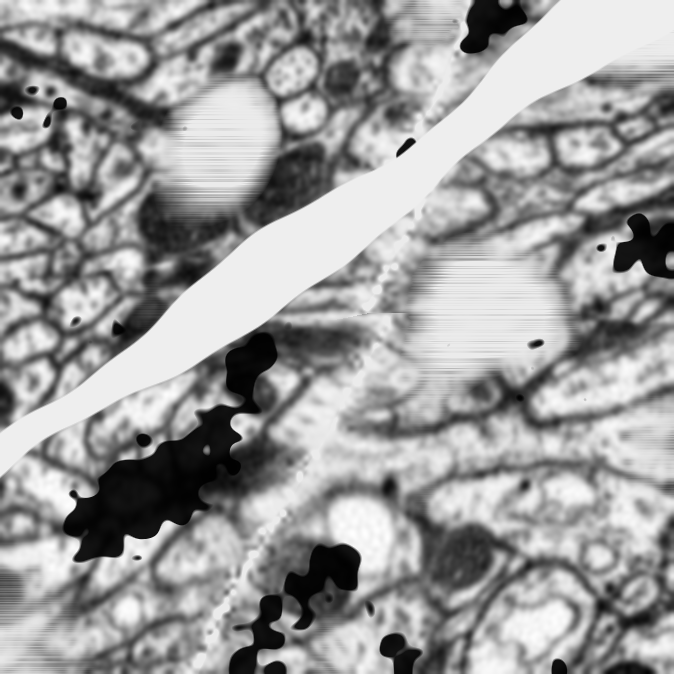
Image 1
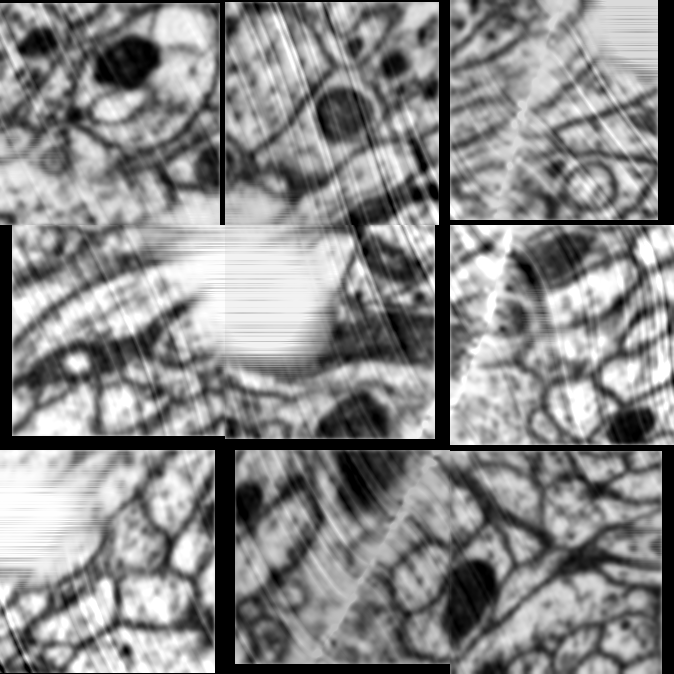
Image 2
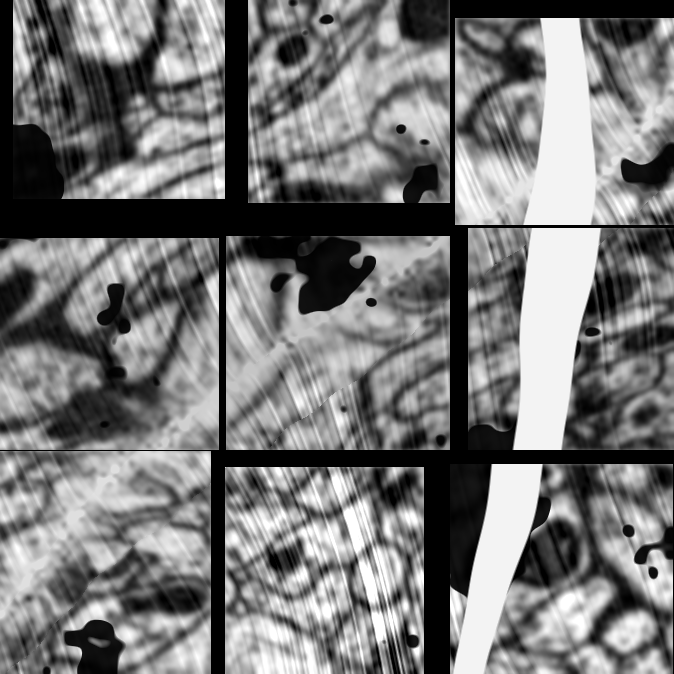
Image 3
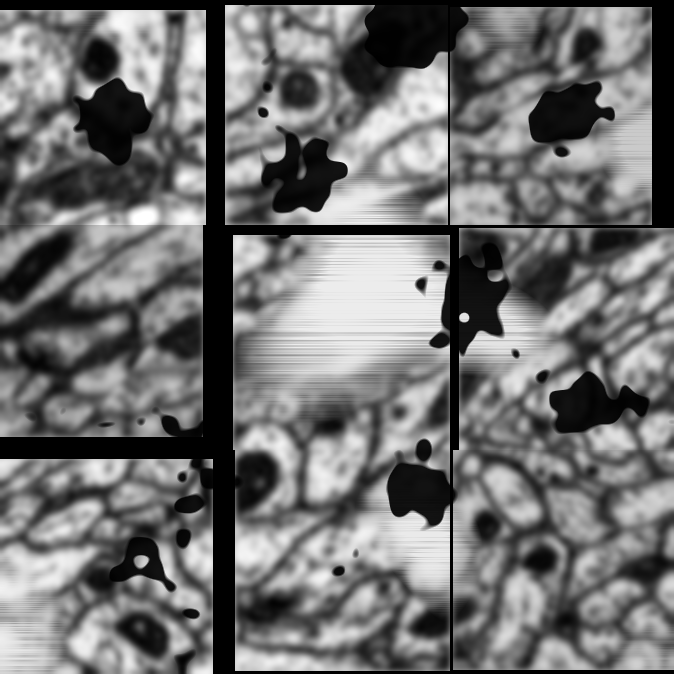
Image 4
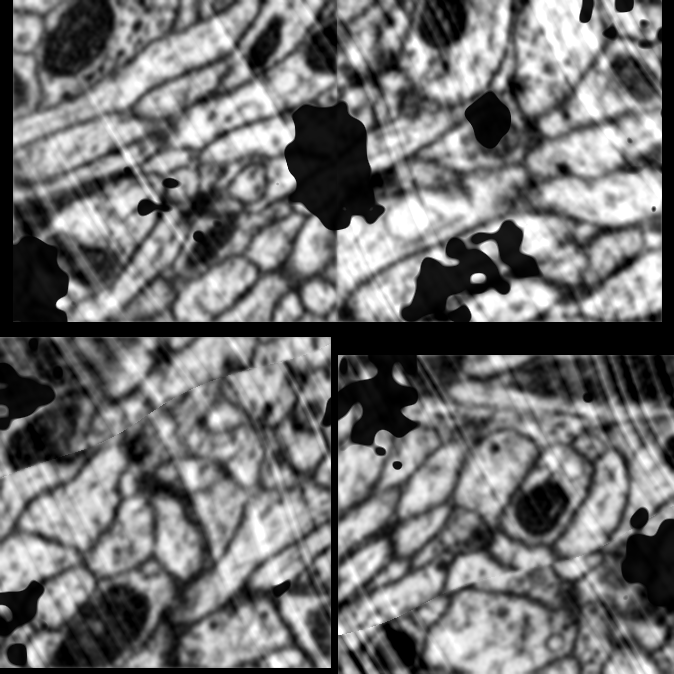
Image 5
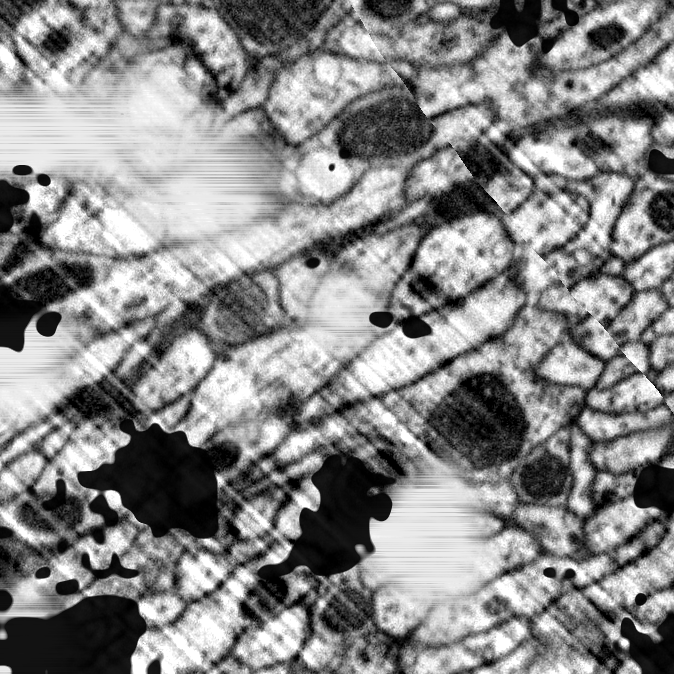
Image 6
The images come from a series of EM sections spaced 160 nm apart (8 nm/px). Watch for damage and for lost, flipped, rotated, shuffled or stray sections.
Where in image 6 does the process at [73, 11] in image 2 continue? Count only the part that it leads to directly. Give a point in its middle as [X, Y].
[138, 13]

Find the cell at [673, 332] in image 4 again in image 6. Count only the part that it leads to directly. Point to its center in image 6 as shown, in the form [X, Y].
[647, 390]

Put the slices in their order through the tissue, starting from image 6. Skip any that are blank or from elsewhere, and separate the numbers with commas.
6, 1, 2, 5, 4, 3

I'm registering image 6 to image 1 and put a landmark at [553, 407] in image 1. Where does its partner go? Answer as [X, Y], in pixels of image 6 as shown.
[154, 311]

